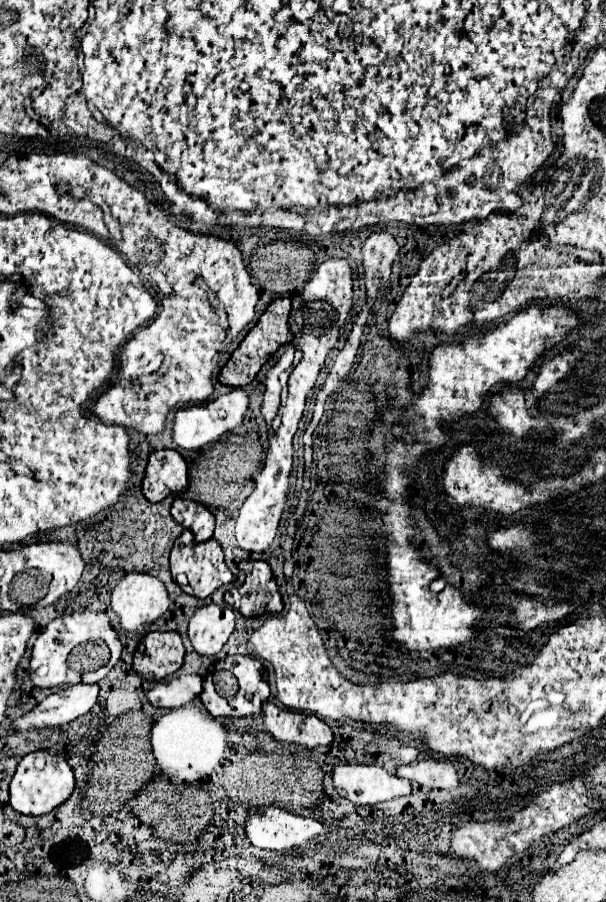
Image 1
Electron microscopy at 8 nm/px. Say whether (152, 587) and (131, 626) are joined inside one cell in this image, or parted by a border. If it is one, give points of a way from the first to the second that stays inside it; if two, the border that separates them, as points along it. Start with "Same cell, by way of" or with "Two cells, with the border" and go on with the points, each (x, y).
Same cell, by way of (136, 607)

